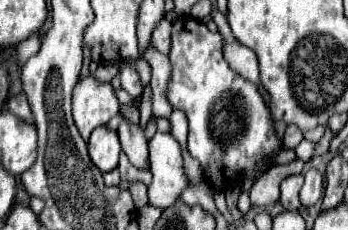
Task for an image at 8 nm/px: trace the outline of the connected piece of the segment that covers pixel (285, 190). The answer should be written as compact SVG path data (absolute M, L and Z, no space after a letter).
M303 175L287 177L281 183L281 199L279 199L279 203L283 205L283 209L299 209L301 207L301 203L299 203L301 185L303 185Z

